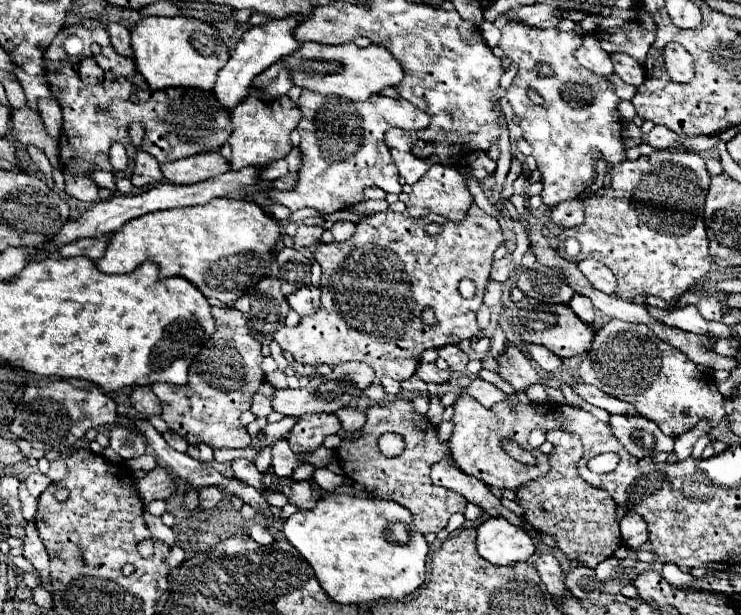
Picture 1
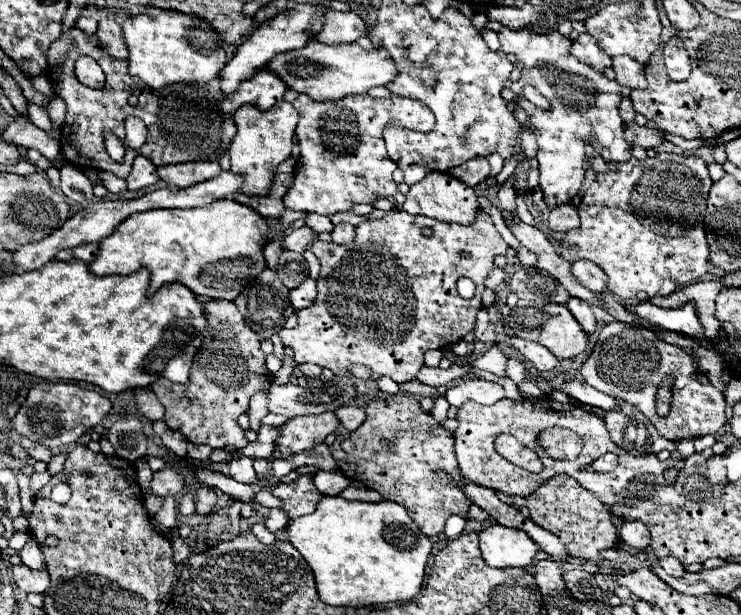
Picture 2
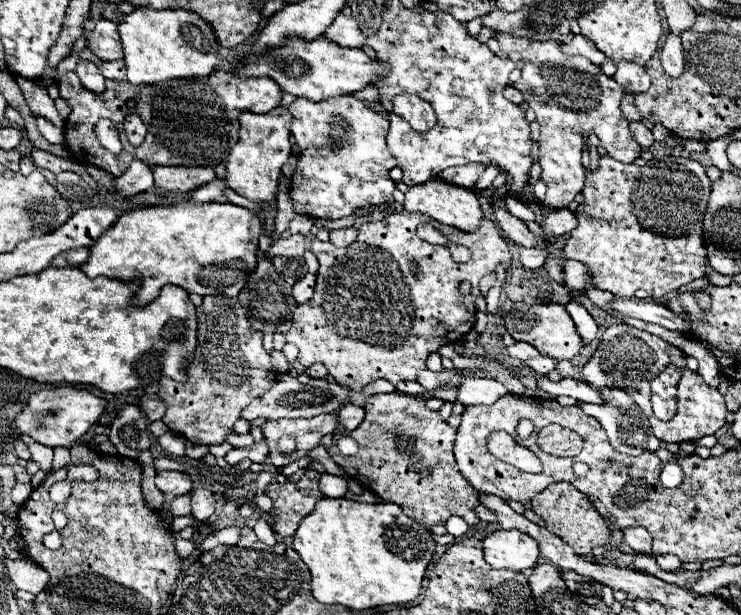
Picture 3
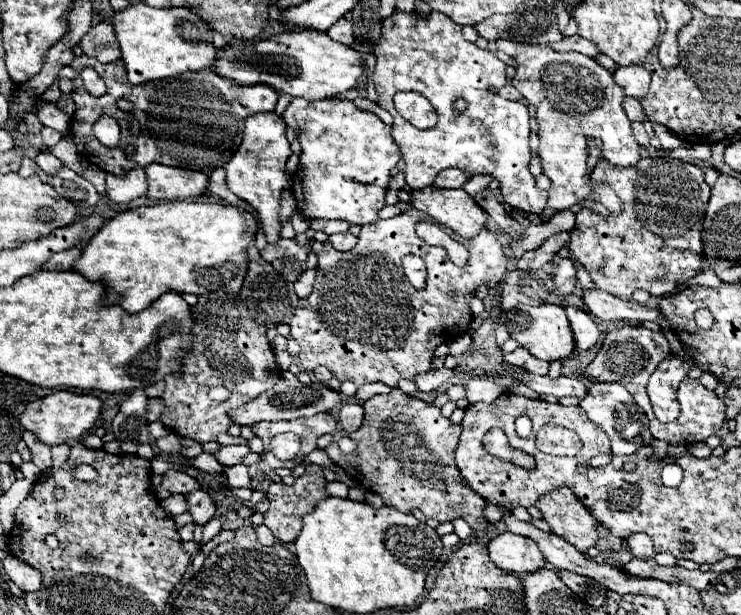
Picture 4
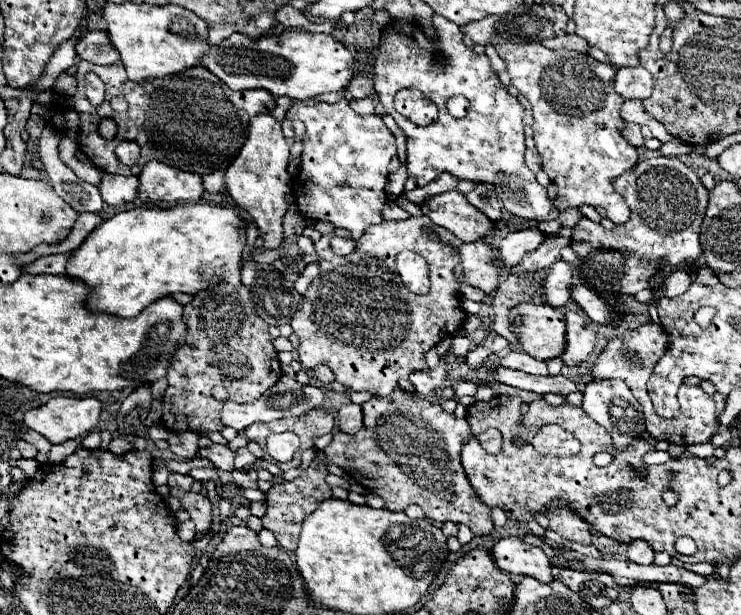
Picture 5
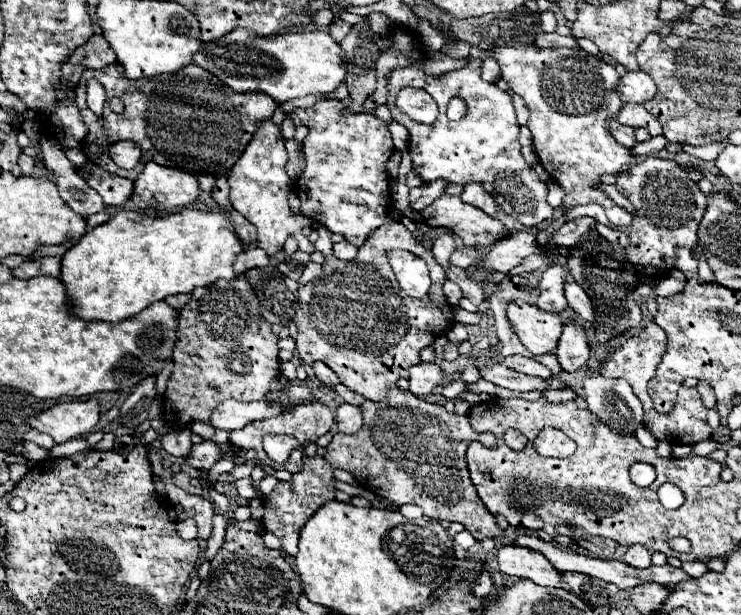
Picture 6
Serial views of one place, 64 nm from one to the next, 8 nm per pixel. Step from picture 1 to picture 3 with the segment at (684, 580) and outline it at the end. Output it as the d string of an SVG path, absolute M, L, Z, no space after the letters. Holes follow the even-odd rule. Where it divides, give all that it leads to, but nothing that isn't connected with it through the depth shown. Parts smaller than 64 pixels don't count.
M670 554L658 556L656 562L658 562L664 570L668 570L668 572L676 572L676 568L682 568L682 562L680 562L676 556L670 556Z

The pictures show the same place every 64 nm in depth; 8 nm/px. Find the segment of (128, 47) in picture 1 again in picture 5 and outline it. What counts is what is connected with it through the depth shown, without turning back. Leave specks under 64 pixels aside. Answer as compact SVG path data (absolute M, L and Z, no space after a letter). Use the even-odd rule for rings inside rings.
M88 30L76 44L76 52L80 58L94 64L114 64L118 62L118 52L112 48L108 40L108 32L104 30Z

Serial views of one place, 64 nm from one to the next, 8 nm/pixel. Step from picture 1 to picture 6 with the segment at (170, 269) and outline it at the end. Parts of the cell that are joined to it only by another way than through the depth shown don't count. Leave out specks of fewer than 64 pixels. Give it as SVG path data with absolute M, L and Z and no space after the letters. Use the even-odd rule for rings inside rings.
M182 208L166 216L118 212L108 222L86 232L62 256L60 280L64 280L78 318L120 322L140 314L140 310L144 310L152 302L164 300L170 294L188 294L194 288L214 284L220 278L230 282L236 280L234 262L242 250L242 240L236 236L230 216L226 212L206 212L196 208Z

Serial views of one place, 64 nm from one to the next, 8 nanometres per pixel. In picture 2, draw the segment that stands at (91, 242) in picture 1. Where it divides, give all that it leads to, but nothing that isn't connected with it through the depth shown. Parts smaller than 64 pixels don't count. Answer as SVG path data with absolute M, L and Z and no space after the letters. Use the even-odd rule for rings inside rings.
M80 244L80 246L76 246L76 248L68 248L68 250L62 250L58 256L56 256L56 260L64 260L64 262L68 262L68 260L84 260L84 262L92 262L94 260L94 256L98 254L98 244Z

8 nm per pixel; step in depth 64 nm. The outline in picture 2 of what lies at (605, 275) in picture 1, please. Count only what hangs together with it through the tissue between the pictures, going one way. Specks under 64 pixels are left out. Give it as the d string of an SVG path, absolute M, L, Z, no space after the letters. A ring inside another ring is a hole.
M576 260L572 264L572 274L590 290L604 292L608 288L608 280L598 264L592 264L592 260Z

